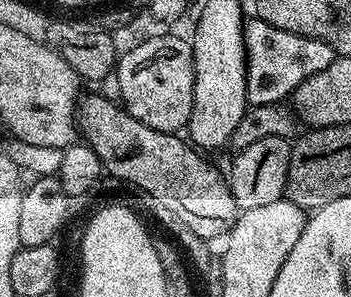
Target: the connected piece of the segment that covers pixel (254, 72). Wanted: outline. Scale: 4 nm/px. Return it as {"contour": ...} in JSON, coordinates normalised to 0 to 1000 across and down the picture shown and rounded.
{"contour":[[[718,57],[695,84],[695,162],[707,199],[701,232],[701,313],[715,357],[806,350],[835,306],[900,246],[917,246],[940,219],[952,178],[929,138],[895,125],[860,125],[849,111],[815,111],[792,84],[769,84],[758,67]]]}

